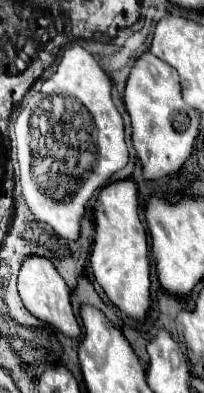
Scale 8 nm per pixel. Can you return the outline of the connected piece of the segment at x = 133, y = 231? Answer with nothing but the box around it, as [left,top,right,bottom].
[91,179,151,321]

